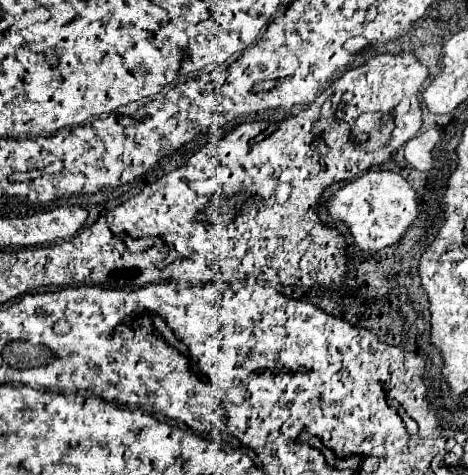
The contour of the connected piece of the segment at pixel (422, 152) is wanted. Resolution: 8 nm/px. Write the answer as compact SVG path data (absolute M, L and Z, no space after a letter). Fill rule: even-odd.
M439 128L429 129L411 141L405 143L405 159L417 169L417 171L431 171L435 165L435 149L441 141L441 130Z

